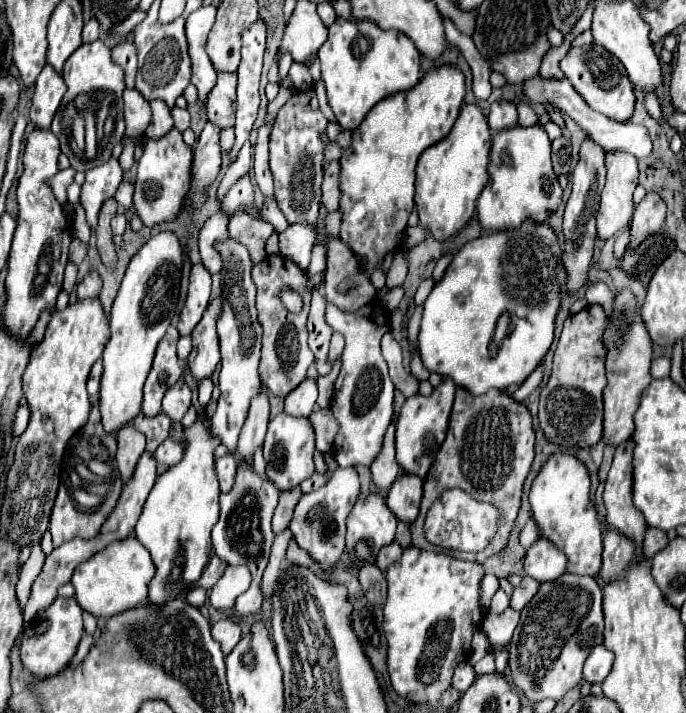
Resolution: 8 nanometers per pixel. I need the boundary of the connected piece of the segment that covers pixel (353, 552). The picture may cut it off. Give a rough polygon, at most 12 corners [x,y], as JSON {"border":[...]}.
{"border":[[380,495],[348,515],[346,553],[358,567],[394,541],[398,519]]}

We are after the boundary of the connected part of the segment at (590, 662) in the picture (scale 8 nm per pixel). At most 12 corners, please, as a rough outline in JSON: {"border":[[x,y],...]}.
{"border":[[596,645],[584,663],[584,681],[602,683],[614,655]]}

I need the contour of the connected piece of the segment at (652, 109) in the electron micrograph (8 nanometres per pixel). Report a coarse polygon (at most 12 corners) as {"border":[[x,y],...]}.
{"border":[[654,91],[644,95],[644,107],[656,121],[664,121]]}

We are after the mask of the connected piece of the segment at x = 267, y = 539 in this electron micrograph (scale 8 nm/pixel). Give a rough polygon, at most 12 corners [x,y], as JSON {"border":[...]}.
{"border":[[238,463],[220,495],[212,545],[220,559],[246,565],[252,585],[236,599],[240,616],[262,605],[260,579],[280,491]]}

